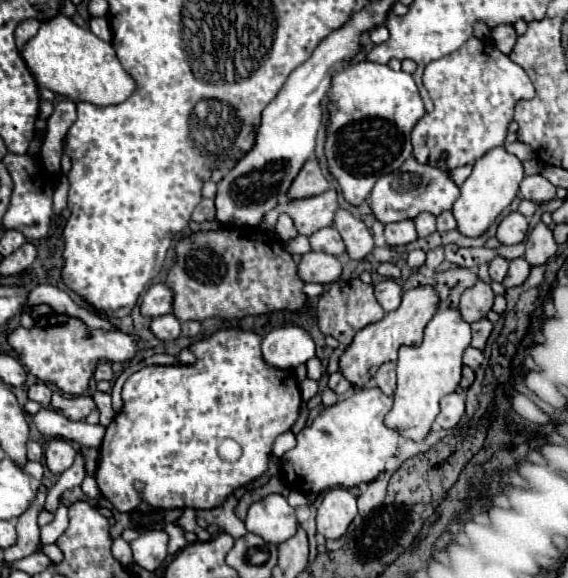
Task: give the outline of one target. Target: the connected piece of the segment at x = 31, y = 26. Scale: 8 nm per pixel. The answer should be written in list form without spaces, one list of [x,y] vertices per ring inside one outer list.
[[[24,20],[18,28],[16,28],[16,46],[18,50],[24,48],[24,44],[36,36],[36,32],[40,30],[40,22],[38,20]]]

